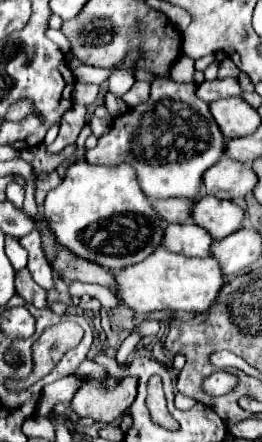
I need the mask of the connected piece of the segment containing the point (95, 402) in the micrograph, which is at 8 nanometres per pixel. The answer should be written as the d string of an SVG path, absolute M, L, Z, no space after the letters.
M126 377L114 391L104 391L94 381L84 383L71 401L71 408L80 417L92 417L100 423L112 423L122 417L126 409L134 403L136 379Z

